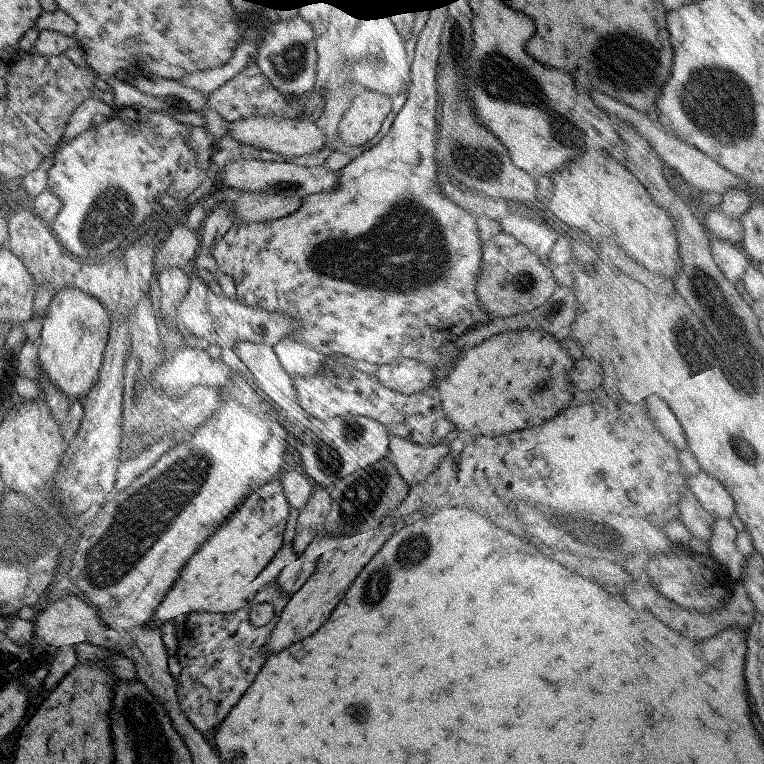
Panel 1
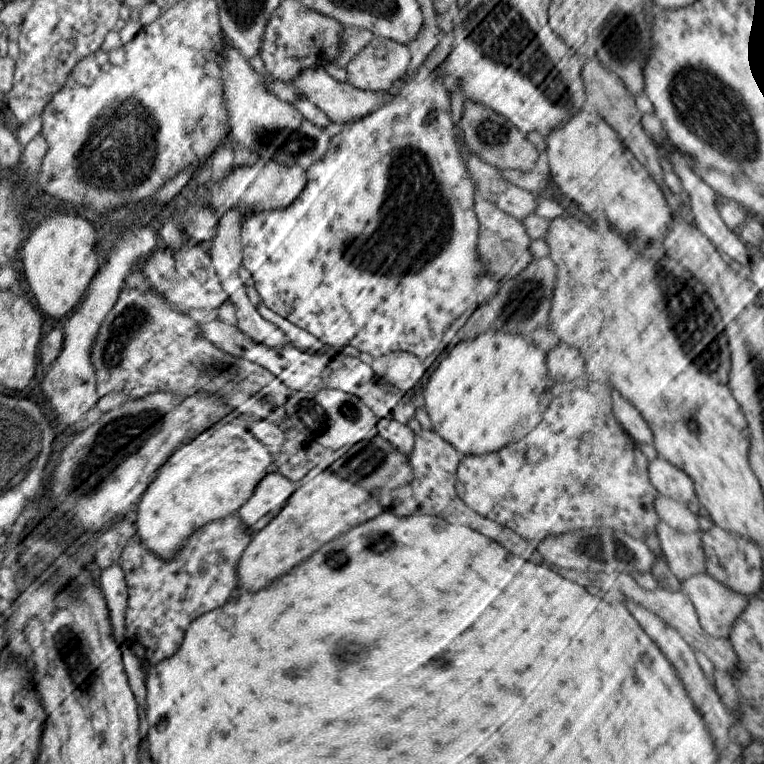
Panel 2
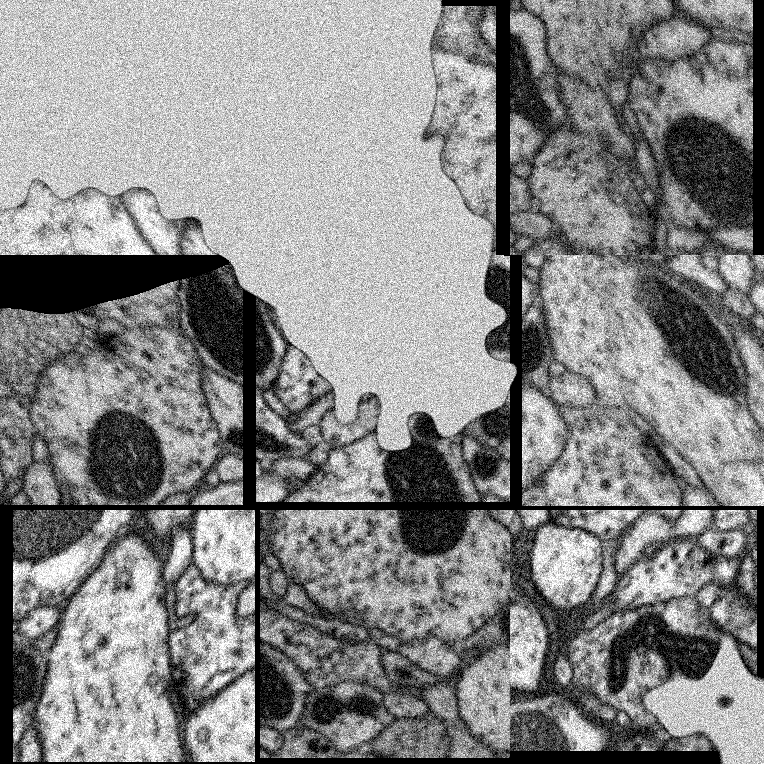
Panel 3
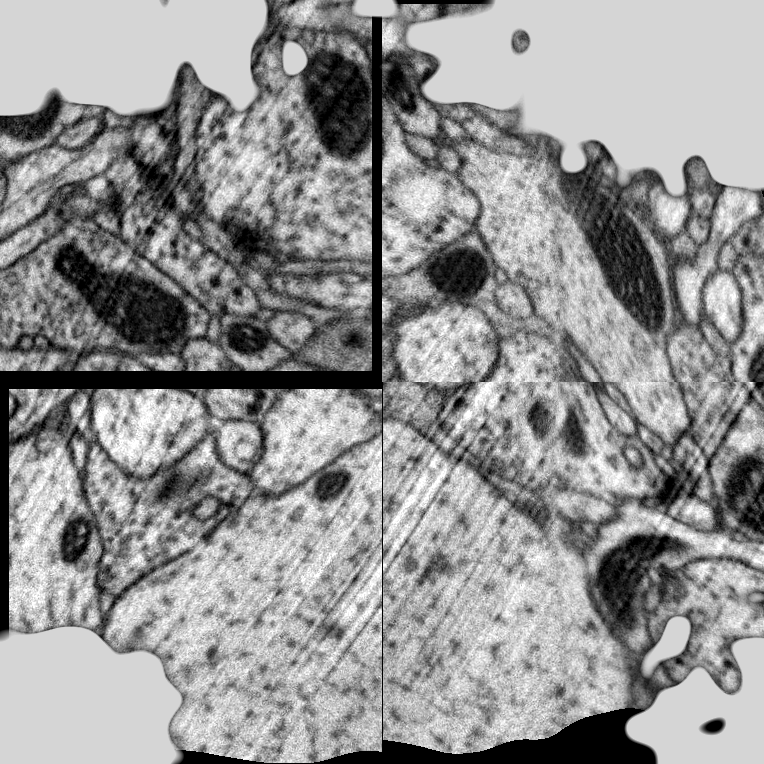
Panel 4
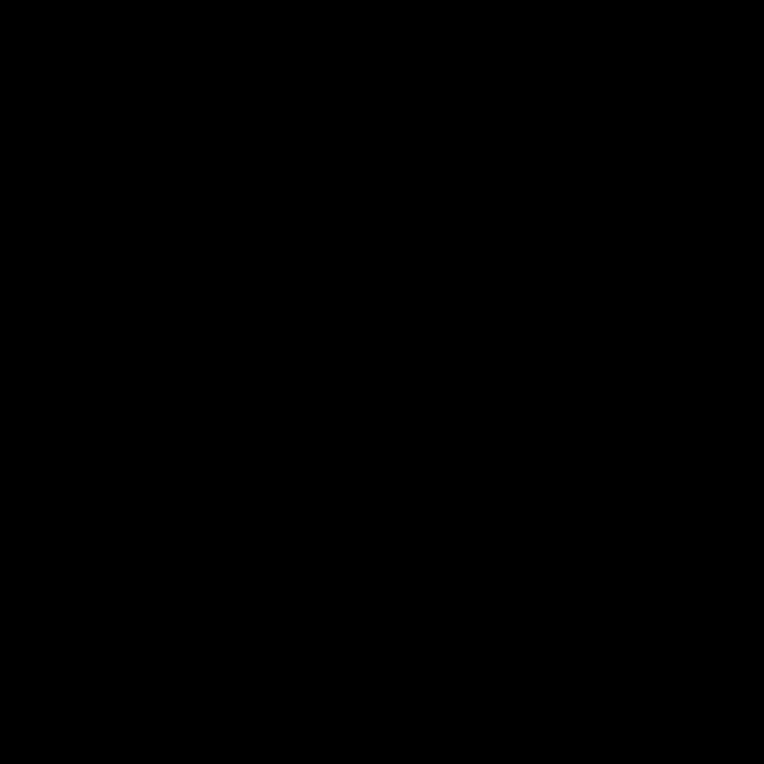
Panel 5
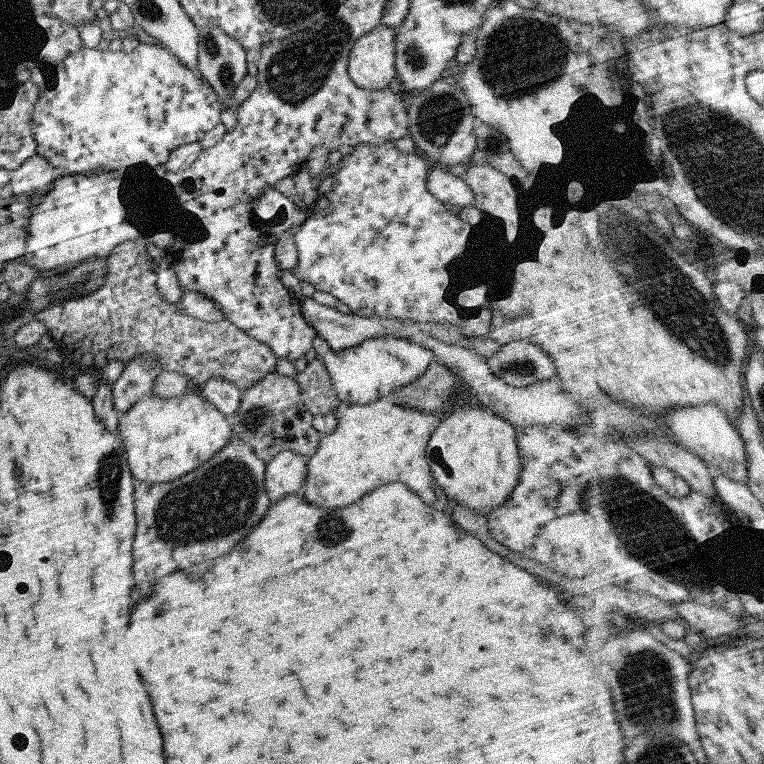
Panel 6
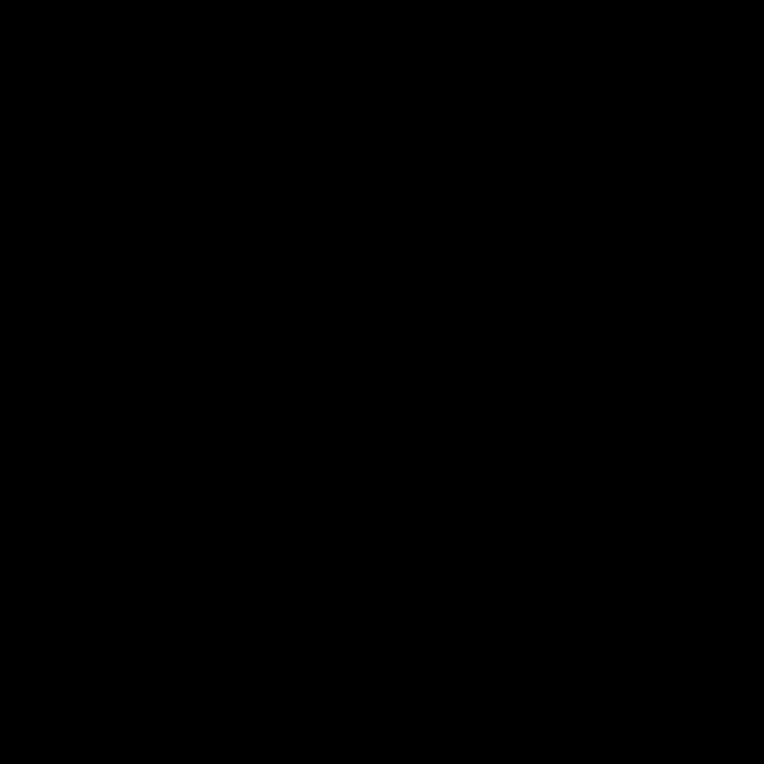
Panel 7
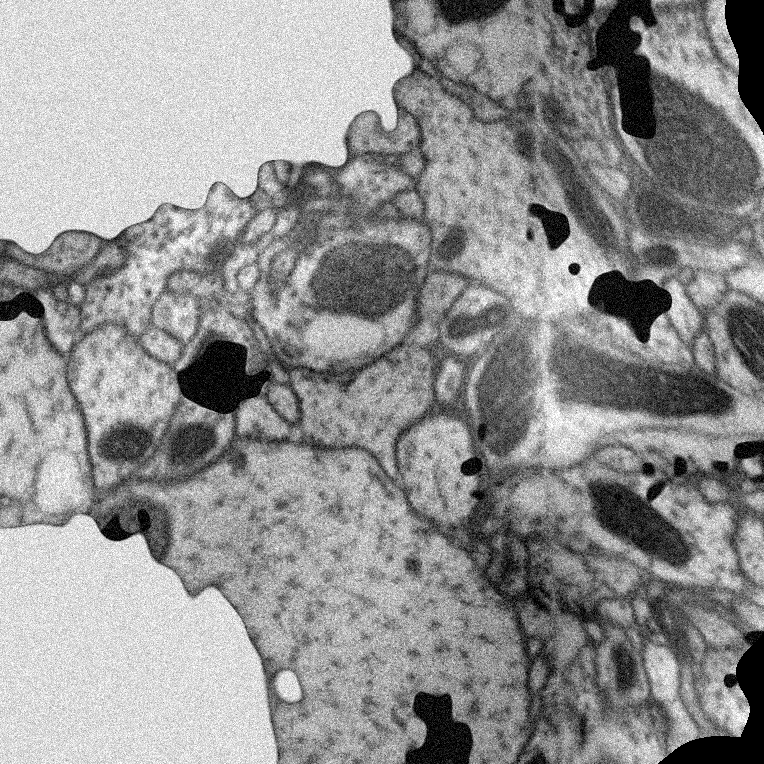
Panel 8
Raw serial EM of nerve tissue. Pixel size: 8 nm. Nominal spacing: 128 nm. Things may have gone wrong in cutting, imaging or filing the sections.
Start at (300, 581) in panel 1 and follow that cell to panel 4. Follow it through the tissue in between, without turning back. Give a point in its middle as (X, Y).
(239, 441)

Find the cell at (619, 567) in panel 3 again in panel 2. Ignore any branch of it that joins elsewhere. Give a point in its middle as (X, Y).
(268, 185)

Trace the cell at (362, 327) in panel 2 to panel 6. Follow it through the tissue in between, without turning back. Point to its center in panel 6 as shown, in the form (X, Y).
(379, 242)

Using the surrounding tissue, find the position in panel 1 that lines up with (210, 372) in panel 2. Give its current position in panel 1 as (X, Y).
(218, 419)

